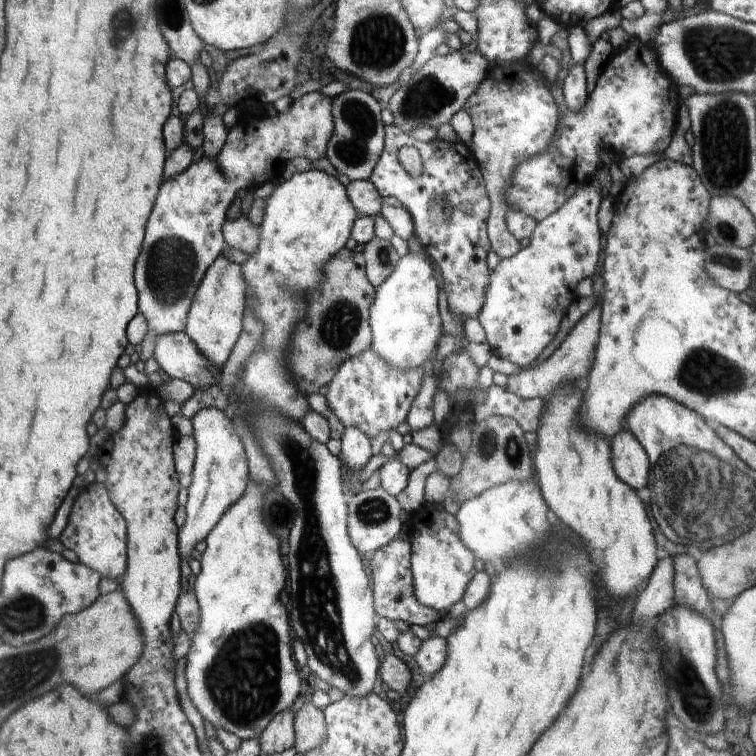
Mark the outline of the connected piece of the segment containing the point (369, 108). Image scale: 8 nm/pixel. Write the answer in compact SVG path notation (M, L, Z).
M348 89L346 92L332 98L332 116L335 124L334 132L327 144L326 158L339 174L346 174L351 181L365 181L371 177L385 145L385 124L382 123L381 104L369 92Z

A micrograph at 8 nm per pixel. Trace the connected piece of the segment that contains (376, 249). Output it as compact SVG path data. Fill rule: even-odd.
M374 236L364 245L365 273L375 290L390 276L399 259L390 241Z

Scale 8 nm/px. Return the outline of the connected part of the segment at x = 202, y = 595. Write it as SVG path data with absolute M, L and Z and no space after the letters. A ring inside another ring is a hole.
M248 481L244 494L233 502L228 510L224 511L223 517L216 523L216 526L208 533L205 538L206 549L201 554L201 572L197 576L194 584L194 592L200 609L200 626L196 634L191 638L189 652L187 653L188 662L186 662L186 682L188 684L188 694L198 712L203 716L204 720L211 722L213 726L218 726L236 734L240 740L259 738L262 731L268 726L268 723L281 712L290 710L294 700L300 694L300 674L297 669L297 662L292 657L293 650L290 647L292 642L292 630L289 623L288 608L283 605L279 599L279 594L283 589L287 588L287 576L284 565L282 565L282 556L280 555L278 537L272 533L262 518L262 496L264 496L263 488L254 481Z

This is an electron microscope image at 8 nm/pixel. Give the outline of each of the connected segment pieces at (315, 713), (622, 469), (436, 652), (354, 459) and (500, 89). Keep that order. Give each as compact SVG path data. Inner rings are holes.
M305 702L295 714L293 720L295 732L294 748L306 754L315 746L320 746L326 734L326 723L323 711L312 702Z
M621 430L610 438L610 442L616 476L634 490L651 486L652 478L648 476L652 475L653 466L638 439L629 430Z
M431 635L420 643L419 651L413 657L416 669L424 680L431 679L440 670L440 666L444 666L446 652L447 644L443 638Z
M346 429L341 439L344 464L350 473L358 473L372 457L369 438L356 429Z
M525 60L510 61L491 69L486 78L468 97L462 110L468 112L473 124L471 152L480 167L486 194L491 202L487 220L490 250L500 258L509 259L521 248L505 224L508 205L503 199L505 188L511 183L514 167L543 151L559 124L557 107L551 84L538 65Z

